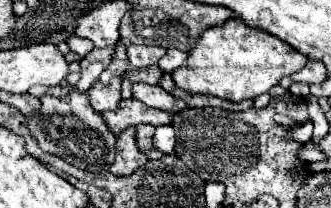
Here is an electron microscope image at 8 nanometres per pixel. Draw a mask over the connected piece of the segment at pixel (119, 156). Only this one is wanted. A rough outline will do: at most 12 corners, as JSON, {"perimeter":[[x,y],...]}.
{"perimeter":[[136,128],[118,136],[114,176],[130,176],[148,162],[136,144]]}

